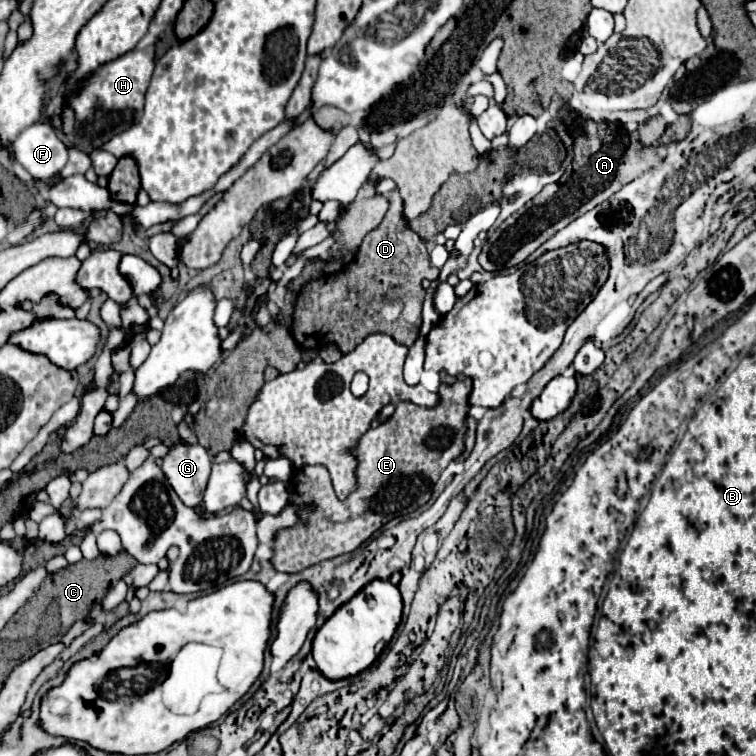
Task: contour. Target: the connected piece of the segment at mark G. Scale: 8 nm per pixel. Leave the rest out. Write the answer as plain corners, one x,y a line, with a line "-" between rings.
177,444
163,458
161,470
175,488
181,502
189,508
199,508
209,480
211,458
203,446

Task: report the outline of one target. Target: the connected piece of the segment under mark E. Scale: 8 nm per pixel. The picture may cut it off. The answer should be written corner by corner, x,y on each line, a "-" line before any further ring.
469,378
457,380
453,384
441,384
439,394
441,402
435,408
423,408
413,402
401,402
393,416
389,416
385,422
381,422
377,428
371,428
357,444
355,456
359,460
357,468
357,490
347,496
347,500
339,500
333,492
333,484
329,478
329,470
325,466
303,466
295,478
291,480
291,502
315,502
315,510
303,510
305,526
299,522
293,528
281,530
275,538
275,556
273,566
279,572
301,572
313,564
319,564
323,560
335,558
339,554
353,552
359,548
375,530
379,530
383,524
397,516
409,516
419,506
423,506
431,498
433,484
437,482
439,474
447,468
451,460
461,456
465,450
465,434
467,434
467,416
469,416
469,390
473,382

